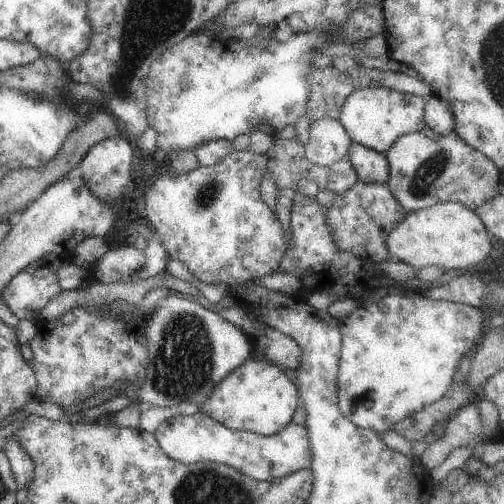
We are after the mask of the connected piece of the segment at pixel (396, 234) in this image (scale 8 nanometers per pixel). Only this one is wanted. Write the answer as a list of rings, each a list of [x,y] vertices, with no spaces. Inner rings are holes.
[[[437,202],[414,211],[393,228],[385,238],[390,261],[405,262],[421,269],[426,266],[448,269],[466,269],[482,263],[489,257],[491,235],[475,211],[459,202]]]

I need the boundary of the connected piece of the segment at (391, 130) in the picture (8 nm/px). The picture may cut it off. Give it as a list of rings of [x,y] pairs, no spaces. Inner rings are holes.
[[[364,87],[348,95],[338,119],[352,141],[385,153],[399,136],[424,128],[425,104],[426,99],[418,95],[386,87]]]

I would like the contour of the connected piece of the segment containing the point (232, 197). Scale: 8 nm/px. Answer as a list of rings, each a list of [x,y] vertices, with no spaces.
[[[248,149],[243,151],[234,150],[223,156],[215,165],[204,166],[198,165],[194,170],[188,171],[187,173],[180,174],[170,172],[170,174],[164,174],[160,176],[158,180],[154,181],[154,184],[150,186],[150,190],[146,192],[144,202],[146,203],[146,223],[155,229],[155,234],[164,250],[167,252],[167,256],[176,258],[180,262],[184,263],[184,266],[196,276],[202,282],[206,284],[218,284],[225,283],[227,285],[243,284],[247,281],[252,281],[257,277],[271,274],[274,271],[280,272],[279,264],[283,259],[283,256],[287,252],[286,234],[282,225],[278,221],[277,214],[262,200],[260,181],[263,177],[263,172],[267,170],[267,156],[265,154],[255,154],[250,152]]]

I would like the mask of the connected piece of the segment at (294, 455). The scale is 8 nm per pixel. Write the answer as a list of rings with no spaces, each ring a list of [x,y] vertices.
[[[206,413],[177,415],[165,420],[154,432],[159,447],[168,458],[181,463],[208,461],[222,463],[257,481],[285,477],[308,468],[312,462],[307,428],[288,424],[273,435],[259,435],[252,431],[237,431],[215,421]]]

